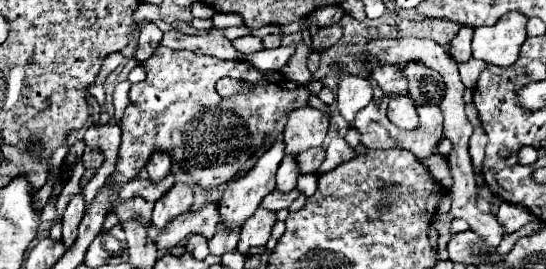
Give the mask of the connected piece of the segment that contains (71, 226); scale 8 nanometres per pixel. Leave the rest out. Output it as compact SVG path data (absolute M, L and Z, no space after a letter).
M78 192L70 198L70 202L64 210L64 216L62 216L62 240L64 240L66 248L76 240L82 214L84 214L84 192Z

